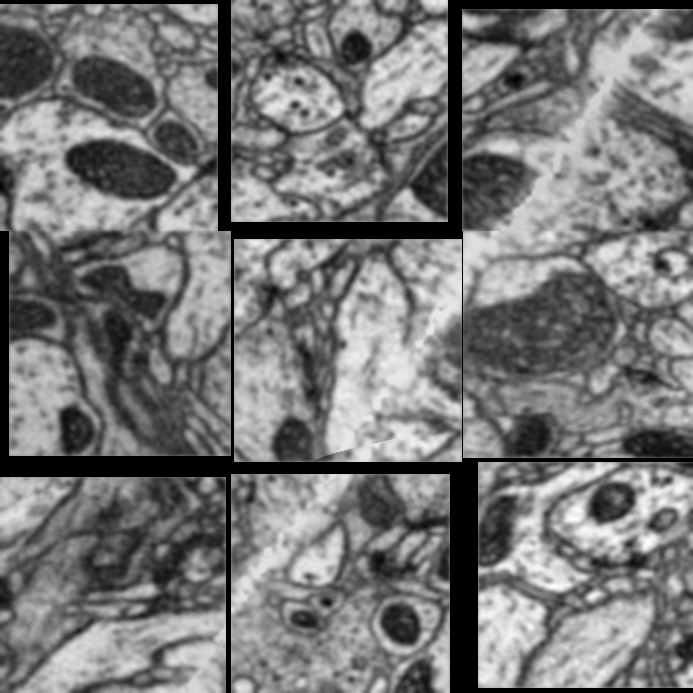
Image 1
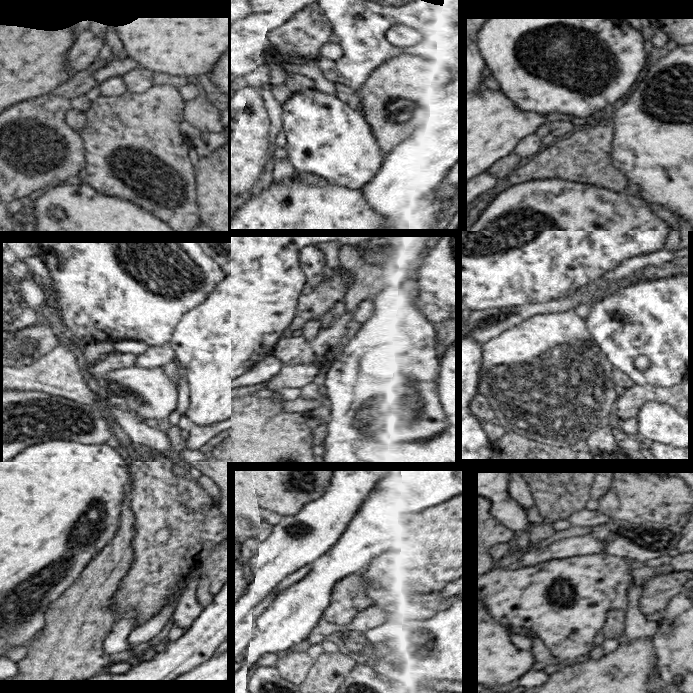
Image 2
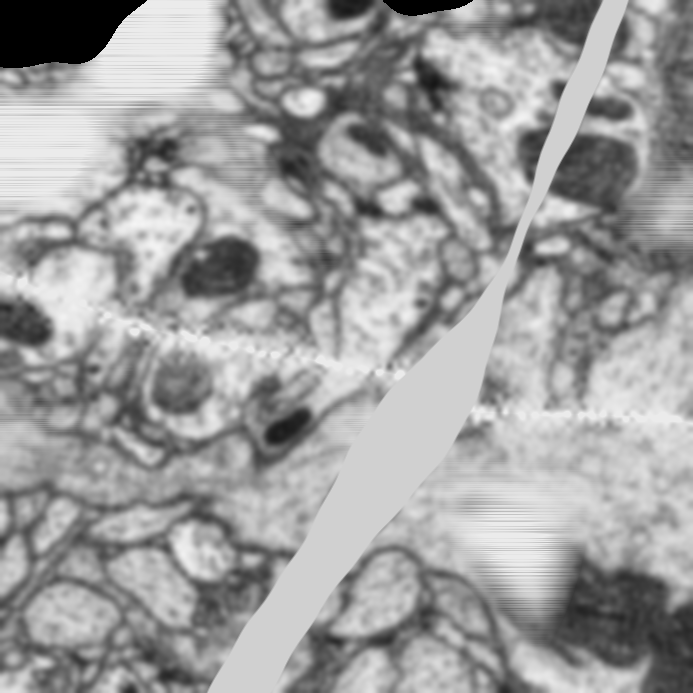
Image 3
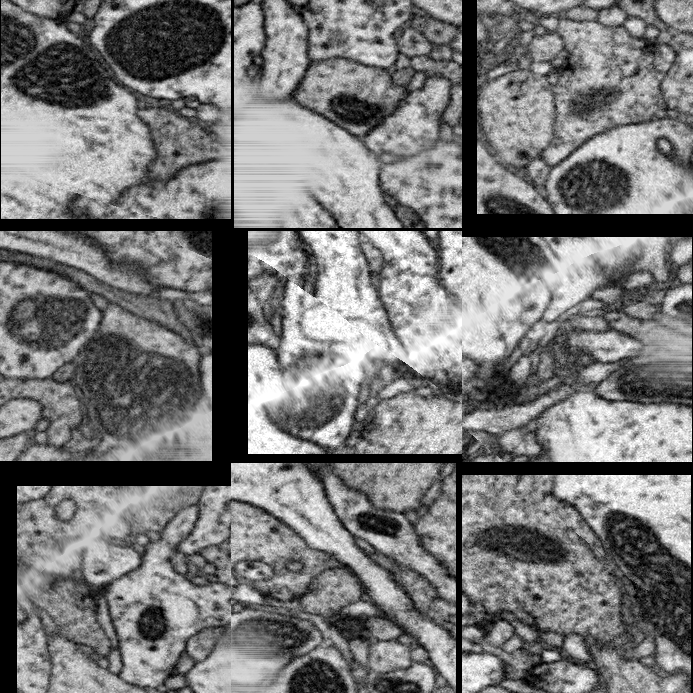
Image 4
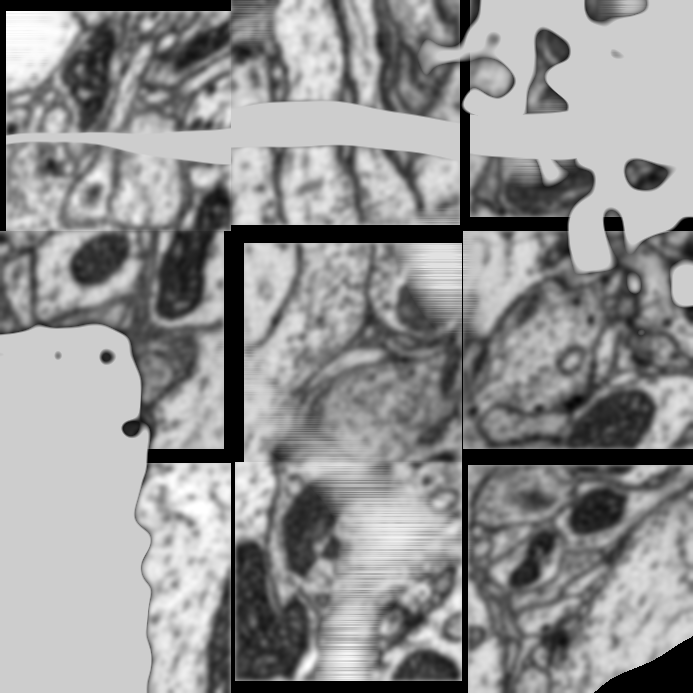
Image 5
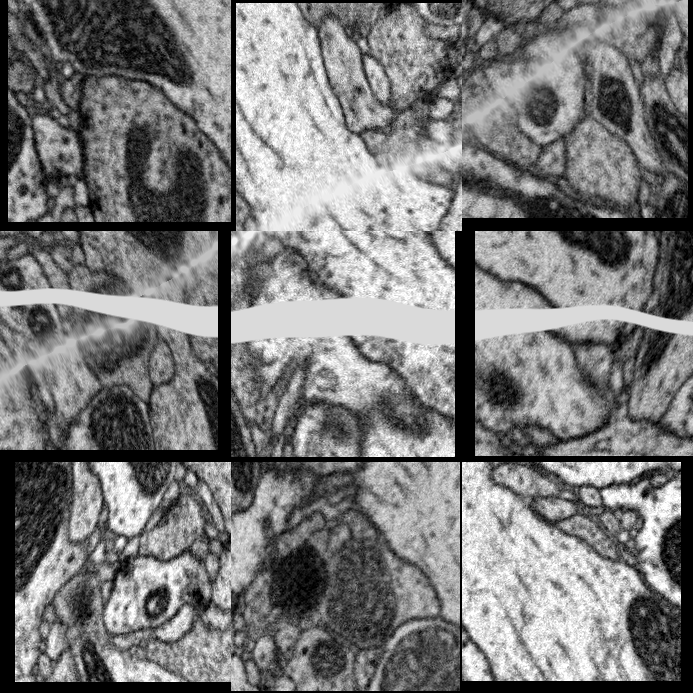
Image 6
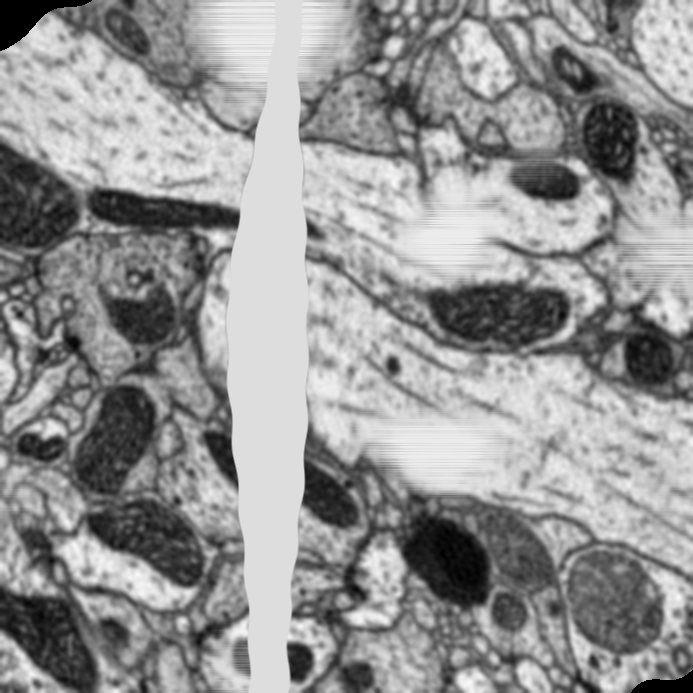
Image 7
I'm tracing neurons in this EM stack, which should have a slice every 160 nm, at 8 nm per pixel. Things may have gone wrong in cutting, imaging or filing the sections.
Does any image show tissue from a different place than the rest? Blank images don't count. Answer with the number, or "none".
3

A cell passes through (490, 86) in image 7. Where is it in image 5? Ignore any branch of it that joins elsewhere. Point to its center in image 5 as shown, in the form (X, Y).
(80, 269)

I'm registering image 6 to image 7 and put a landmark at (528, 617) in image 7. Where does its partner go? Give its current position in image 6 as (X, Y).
(338, 672)

